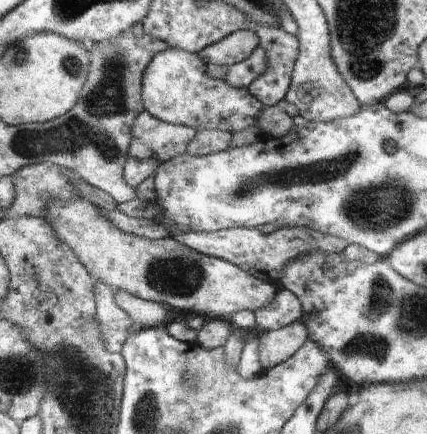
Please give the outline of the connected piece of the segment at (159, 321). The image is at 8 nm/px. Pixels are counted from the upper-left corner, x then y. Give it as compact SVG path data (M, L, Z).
M117 290L116 302L122 308L122 312L126 316L130 316L132 324L138 324L140 328L154 328L154 326L166 324L166 308L156 302L146 301L138 296L133 296L130 292L126 292L126 290Z

